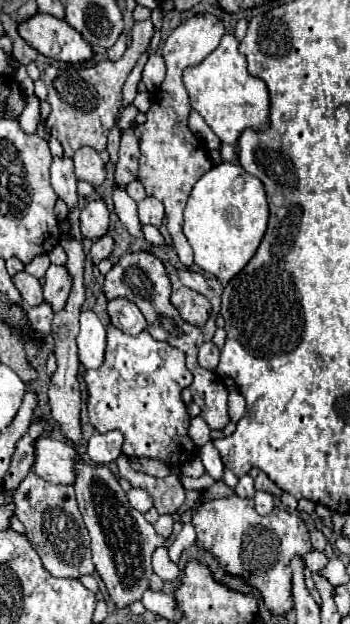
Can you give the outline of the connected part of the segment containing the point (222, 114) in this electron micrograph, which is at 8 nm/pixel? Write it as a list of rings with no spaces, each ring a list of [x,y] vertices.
[[[225,34],[221,44],[197,66],[189,66],[183,72],[183,84],[189,92],[191,106],[203,116],[209,128],[221,142],[237,144],[237,138],[245,128],[263,130],[269,116],[269,92],[263,80],[255,80],[247,72],[247,60],[237,50],[239,42],[233,34]]]

